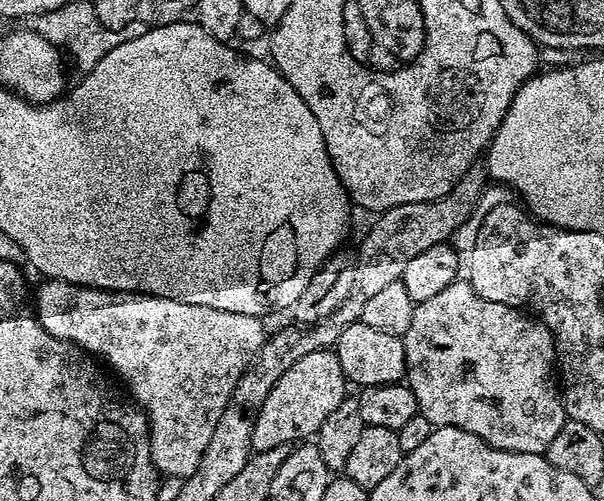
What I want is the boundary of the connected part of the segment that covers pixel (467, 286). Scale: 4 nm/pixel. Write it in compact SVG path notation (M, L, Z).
M464 279L452 281L450 287L442 287L442 291L438 291L438 295L433 295L431 299L419 302L412 311L410 331L406 331L402 338L406 351L406 363L408 364L406 384L414 391L414 399L418 399L419 413L426 419L430 419L430 423L434 427L442 425L458 427L462 431L470 431L474 435L478 435L478 439L482 439L487 445L493 445L506 451L547 454L550 443L554 443L554 435L558 435L558 431L562 431L566 420L564 398L558 388L557 374L554 372L557 368L556 344L551 331L545 327L543 321L527 312L524 312L525 314L519 313L516 309L519 308L515 304L506 301L494 303L482 299L482 295L478 295L478 291L474 291L472 284Z

